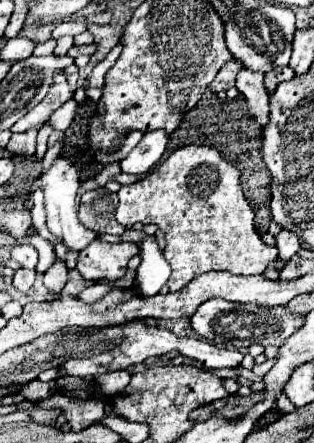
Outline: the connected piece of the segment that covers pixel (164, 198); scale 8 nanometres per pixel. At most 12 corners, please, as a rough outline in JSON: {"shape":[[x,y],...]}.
{"shape":[[177,148],[121,186],[115,218],[157,224],[169,292],[209,270],[263,274],[239,170]]}

